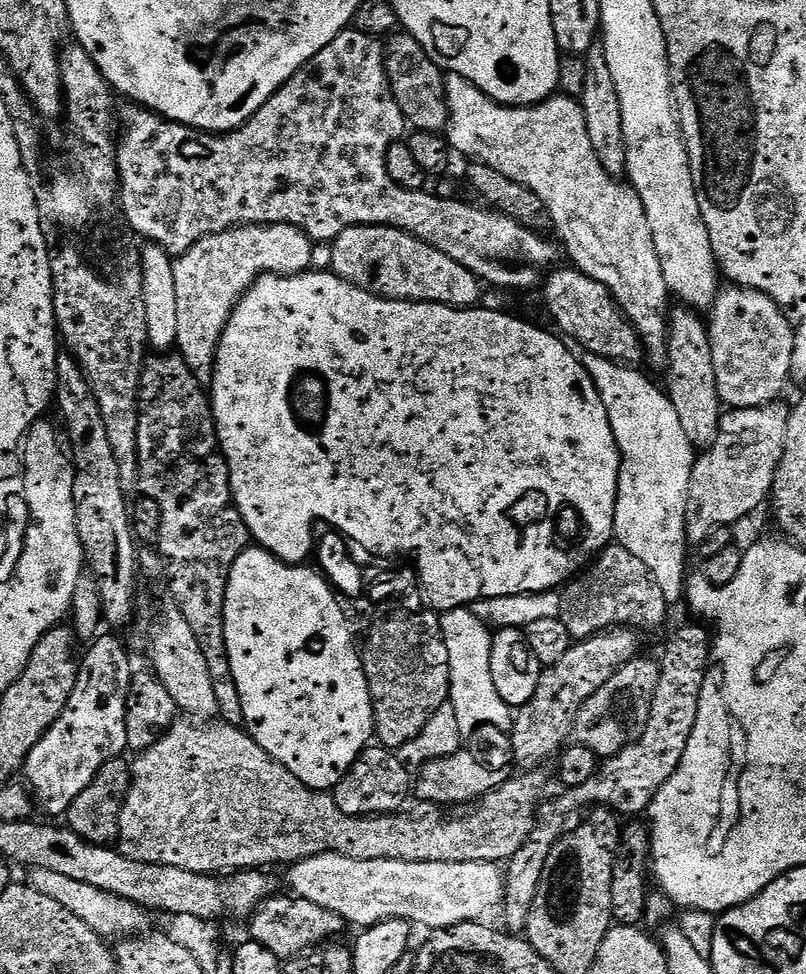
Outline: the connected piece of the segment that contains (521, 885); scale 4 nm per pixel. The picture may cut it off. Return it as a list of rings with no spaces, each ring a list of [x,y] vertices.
[[[696,624],[678,629],[669,638],[668,645],[664,648],[664,657],[659,657],[658,690],[650,706],[646,730],[641,736],[616,756],[607,757],[597,768],[594,778],[590,778],[590,782],[567,789],[563,793],[565,796],[558,797],[553,804],[544,802],[539,805],[530,836],[522,843],[521,849],[507,861],[506,871],[503,873],[502,909],[504,908],[504,920],[509,924],[509,929],[527,929],[530,906],[534,906],[534,898],[546,870],[546,858],[550,858],[550,850],[554,850],[565,832],[573,827],[577,819],[576,812],[583,813],[593,806],[603,806],[617,814],[625,812],[625,817],[628,818],[639,817],[652,805],[652,799],[672,777],[674,770],[678,770],[682,754],[686,754],[686,742],[690,742],[694,722],[698,722],[698,702],[712,658],[712,636],[709,629]]]

